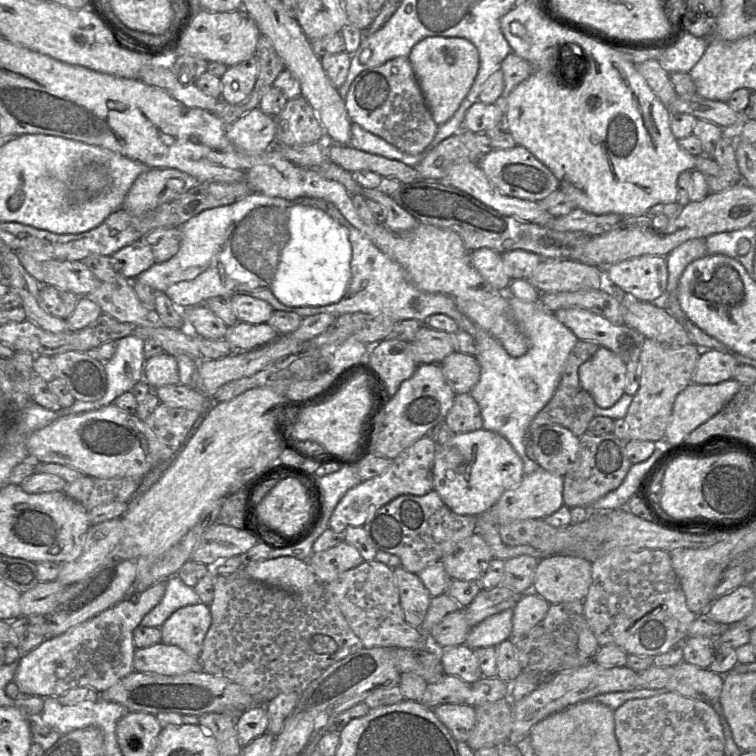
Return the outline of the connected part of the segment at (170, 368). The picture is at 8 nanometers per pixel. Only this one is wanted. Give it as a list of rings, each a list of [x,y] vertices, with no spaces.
[[[163,352],[144,362],[144,381],[152,388],[179,384],[179,372],[176,357]]]

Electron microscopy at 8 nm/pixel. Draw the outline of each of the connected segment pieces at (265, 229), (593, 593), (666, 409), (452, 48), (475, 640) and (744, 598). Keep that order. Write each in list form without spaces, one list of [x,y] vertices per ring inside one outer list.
[[[251,193],[245,198],[232,204],[206,209],[190,218],[180,227],[181,244],[178,252],[165,262],[155,263],[149,269],[139,274],[136,279],[151,287],[153,291],[161,291],[166,294],[180,309],[192,308],[200,304],[205,304],[208,299],[215,296],[232,297],[234,295],[250,295],[268,302],[274,310],[298,312],[301,313],[301,315],[318,314],[320,307],[317,306],[326,306],[336,303],[344,296],[351,280],[350,264],[352,258],[352,246],[349,241],[347,228],[342,226],[324,211],[310,205],[299,203],[300,199],[306,199],[306,197],[287,200],[281,197]]]
[[[614,549],[593,561],[591,565],[592,583],[583,605],[587,625],[600,647],[614,644],[628,655],[655,657],[667,652],[678,641],[689,636],[690,625],[697,615],[687,606],[669,552],[658,549],[640,551]]]
[[[645,338],[638,359],[639,389],[633,395],[624,417],[630,440],[656,442],[664,439],[675,399],[691,383],[692,373],[700,354],[701,349],[694,343],[679,348],[670,348],[653,339]]]
[[[434,36],[418,42],[408,58],[433,120],[442,125],[455,114],[475,81],[479,71],[478,49],[465,38]]]
[[[507,609],[494,614],[469,632],[465,645],[471,649],[483,647],[496,647],[512,635],[513,609]]]
[[[743,584],[716,598],[706,612],[714,621],[731,625],[744,619],[751,612],[754,603],[752,586]]]

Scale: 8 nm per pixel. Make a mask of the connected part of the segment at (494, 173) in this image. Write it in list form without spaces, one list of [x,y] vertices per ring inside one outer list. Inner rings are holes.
[[[522,146],[493,149],[490,153],[481,156],[477,162],[495,189],[505,196],[540,202],[560,188],[554,174]]]

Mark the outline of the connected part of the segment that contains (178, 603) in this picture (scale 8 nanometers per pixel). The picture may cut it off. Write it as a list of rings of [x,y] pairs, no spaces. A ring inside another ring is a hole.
[[[177,575],[172,576],[165,583],[161,601],[143,617],[140,625],[161,628],[176,610],[200,602],[193,588],[187,586]]]

